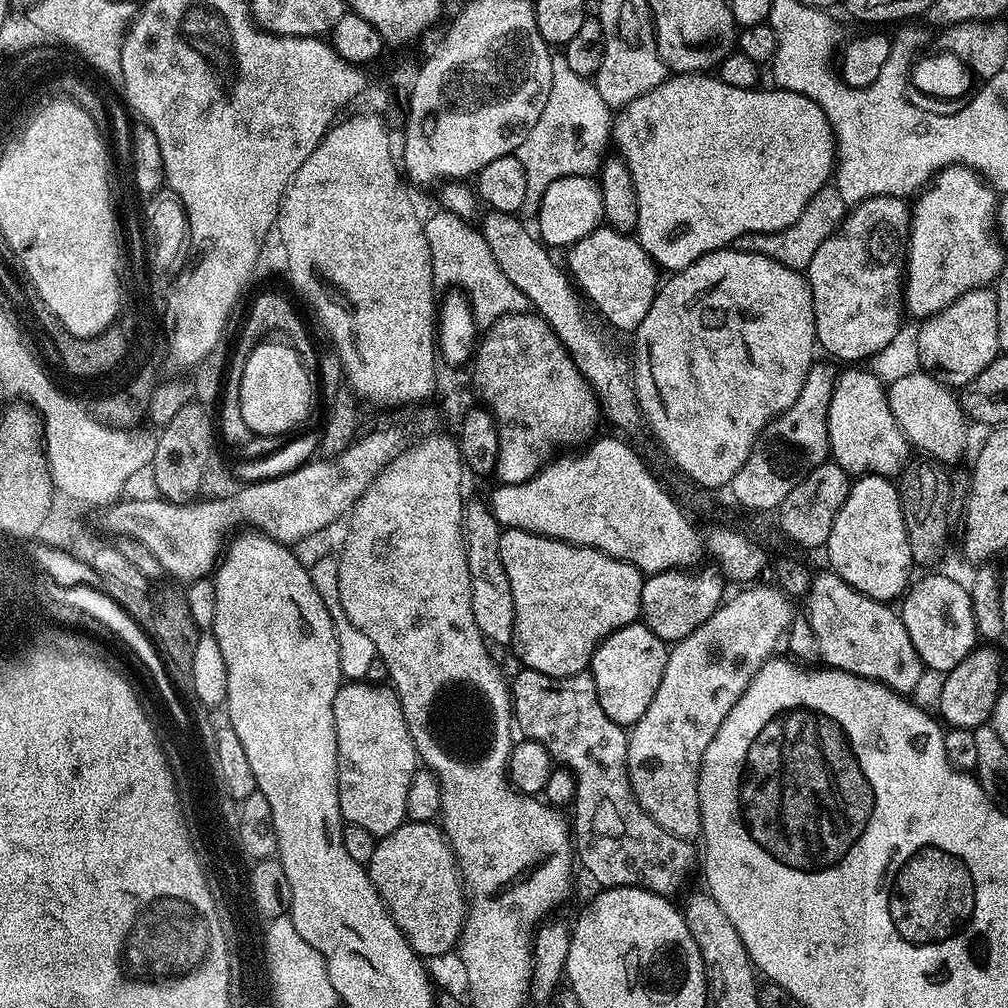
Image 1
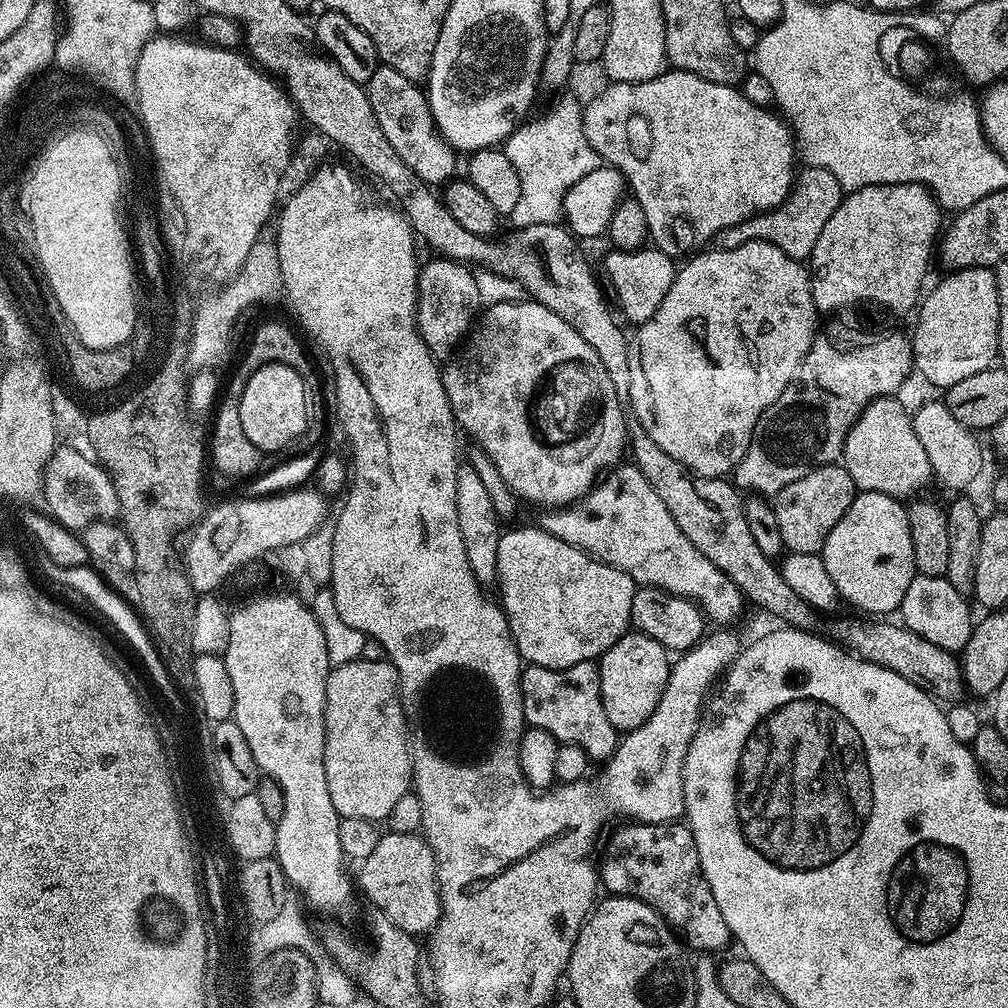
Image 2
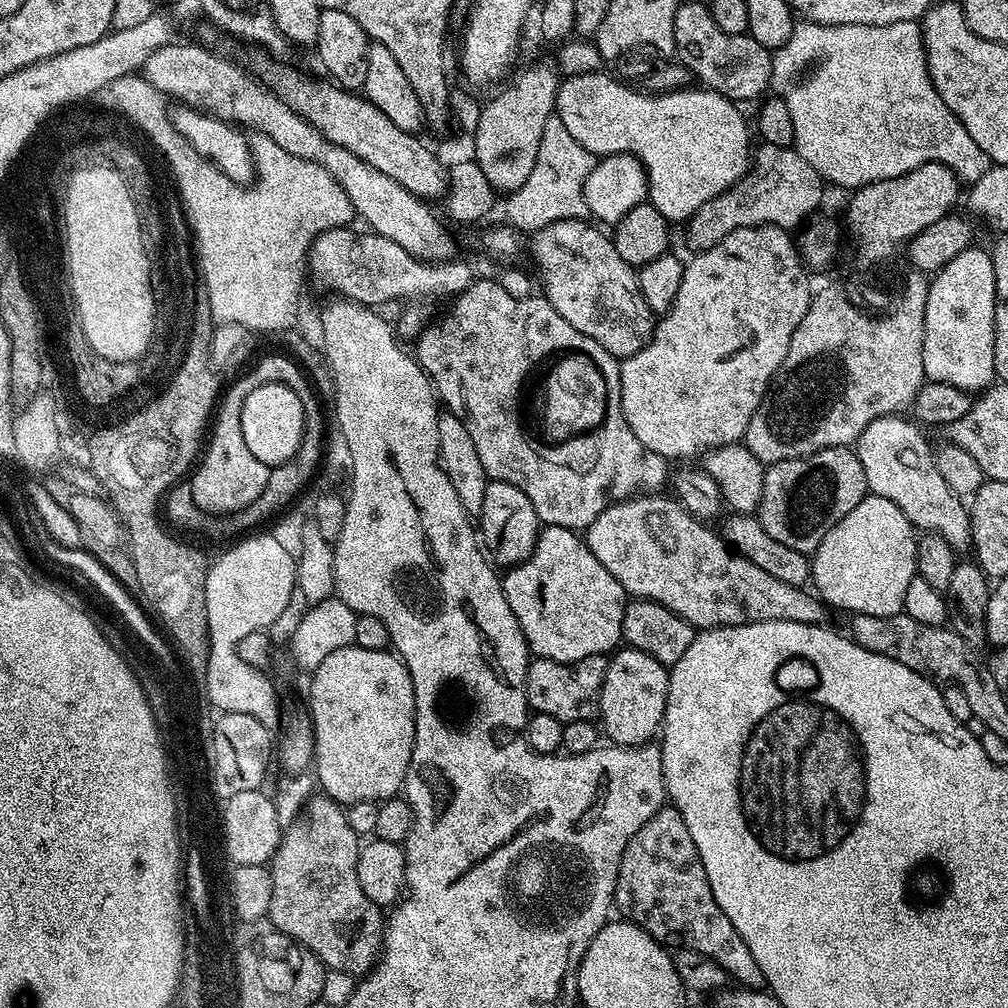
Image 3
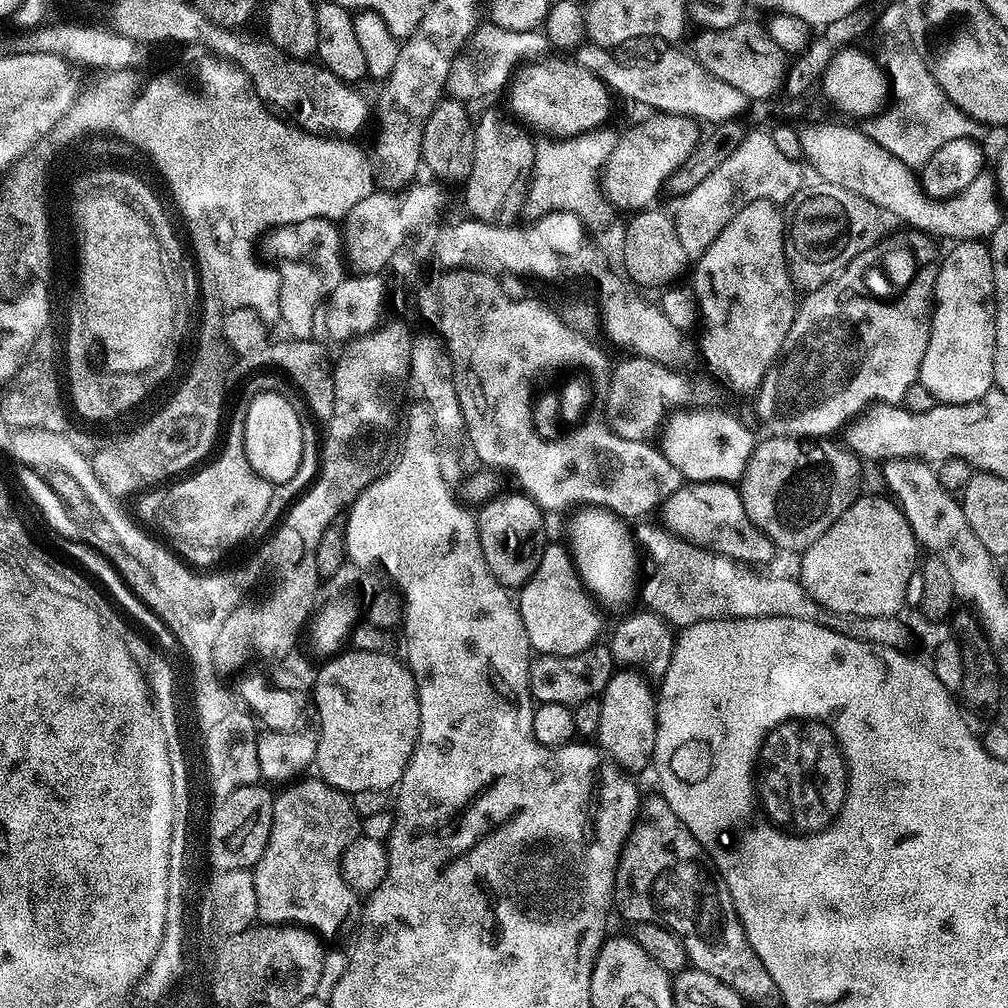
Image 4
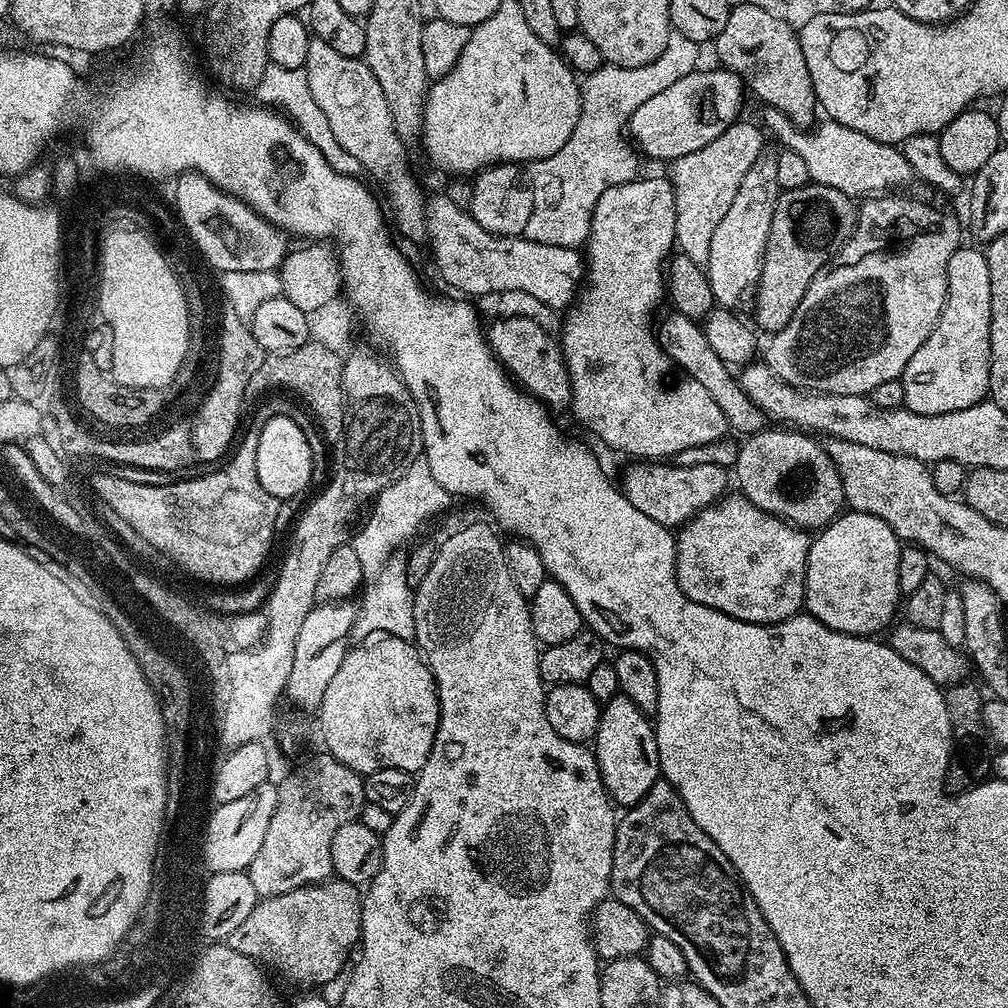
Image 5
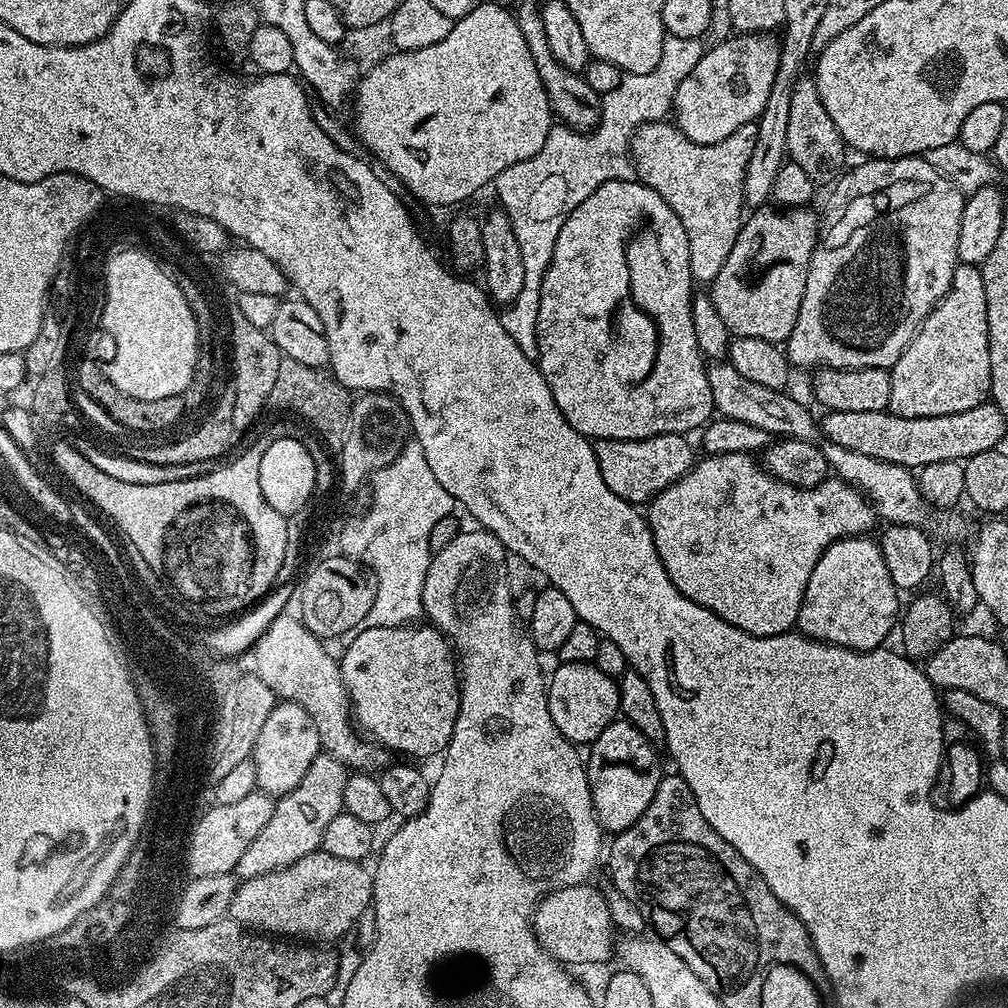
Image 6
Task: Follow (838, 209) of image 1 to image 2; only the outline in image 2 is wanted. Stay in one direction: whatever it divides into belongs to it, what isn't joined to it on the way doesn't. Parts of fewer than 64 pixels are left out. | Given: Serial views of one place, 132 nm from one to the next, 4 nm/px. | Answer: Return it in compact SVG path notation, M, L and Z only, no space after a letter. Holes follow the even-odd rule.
M801 167L795 177L791 192L776 208L770 208L767 212L757 212L750 219L735 224L729 228L724 228L714 238L716 248L734 250L746 242L761 240L770 242L778 246L790 258L801 262L807 261L814 250L814 242L818 242L818 234L822 234L822 229L826 226L826 221L830 219L830 214L838 210L842 199L842 189L838 178L830 174L830 170L821 168Z

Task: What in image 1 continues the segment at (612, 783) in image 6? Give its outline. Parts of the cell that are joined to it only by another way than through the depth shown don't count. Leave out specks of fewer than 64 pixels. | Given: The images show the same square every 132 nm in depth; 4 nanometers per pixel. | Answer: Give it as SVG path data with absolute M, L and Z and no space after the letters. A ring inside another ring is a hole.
M642 622L628 624L604 639L592 655L590 671L598 690L598 702L602 702L602 710L606 710L606 718L625 726L639 722L642 714L650 710L658 686L662 686L669 651L666 641L658 638Z

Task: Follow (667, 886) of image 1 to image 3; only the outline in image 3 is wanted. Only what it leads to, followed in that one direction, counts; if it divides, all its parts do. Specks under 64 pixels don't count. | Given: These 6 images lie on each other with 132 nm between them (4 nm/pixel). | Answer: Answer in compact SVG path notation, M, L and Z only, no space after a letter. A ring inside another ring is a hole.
M607 655L582 658L573 664L533 659L524 679L524 693L529 709L532 712L550 714L550 718L558 718L563 725L579 720L595 721L600 714L600 691L608 661ZM660 808L655 821L642 826L642 830L638 830L634 838L630 838L626 850L620 855L614 908L621 917L631 920L639 928L645 928L661 942L667 941L667 936L672 940L681 936L684 939L681 941L687 947L718 962L718 966L722 966L722 970L728 973L733 981L737 980L737 985L759 989L765 987L764 975L758 962L754 962L754 954L750 954L750 946L742 942L738 930L734 930L734 922L726 918L722 906L718 906L710 890L710 882L706 878L706 870L698 854L698 846L694 846L694 838L690 838L690 830L686 830L686 822L682 822L682 814L677 808Z

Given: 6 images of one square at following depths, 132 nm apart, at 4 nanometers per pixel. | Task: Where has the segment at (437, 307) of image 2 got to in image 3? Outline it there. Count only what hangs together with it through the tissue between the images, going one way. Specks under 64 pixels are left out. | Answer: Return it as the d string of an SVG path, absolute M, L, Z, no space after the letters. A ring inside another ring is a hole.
M351 227L328 228L312 241L306 259L306 268L316 280L321 280L336 294L357 304L381 306L387 300L414 300L419 304L408 307L400 318L398 334L401 339L417 339L424 331L428 317L423 307L428 300L454 298L464 292L474 279L469 266L458 258L451 261L420 261L407 254L389 238L371 230L352 232Z

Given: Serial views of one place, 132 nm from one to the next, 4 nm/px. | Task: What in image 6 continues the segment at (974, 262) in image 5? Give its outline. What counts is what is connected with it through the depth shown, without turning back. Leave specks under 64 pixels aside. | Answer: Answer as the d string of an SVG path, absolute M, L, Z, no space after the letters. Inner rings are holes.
M957 263L950 290L935 310L924 320L924 325L916 332L916 337L902 350L898 362L890 371L890 402L887 411L902 418L934 418L938 414L962 414L973 406L989 399L990 346L988 345L988 323L986 322L986 286L982 286L982 274L974 264Z

